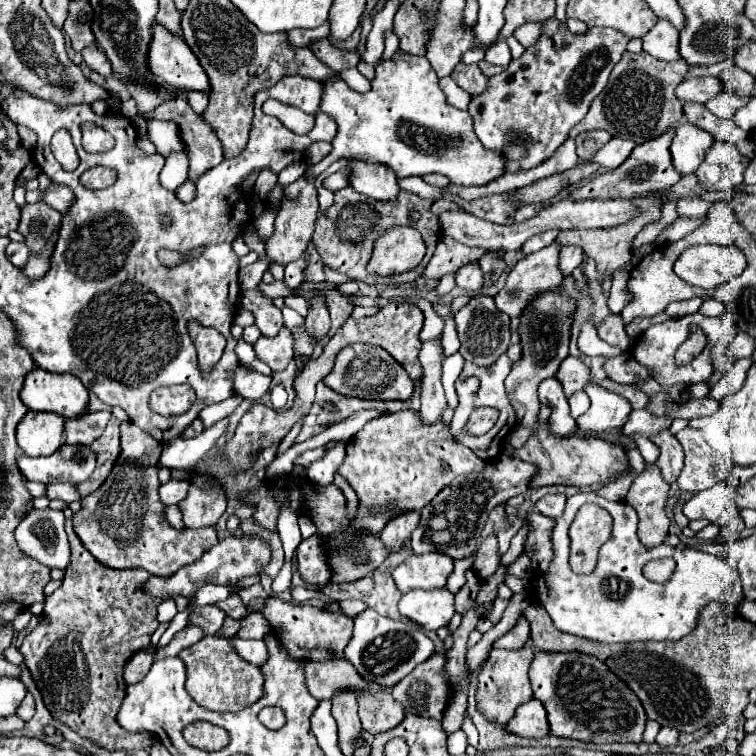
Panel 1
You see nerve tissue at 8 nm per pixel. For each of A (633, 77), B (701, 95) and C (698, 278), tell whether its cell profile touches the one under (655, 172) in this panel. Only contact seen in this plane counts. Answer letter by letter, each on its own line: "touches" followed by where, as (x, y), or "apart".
A: touches (658, 135)
B: apart
C: apart

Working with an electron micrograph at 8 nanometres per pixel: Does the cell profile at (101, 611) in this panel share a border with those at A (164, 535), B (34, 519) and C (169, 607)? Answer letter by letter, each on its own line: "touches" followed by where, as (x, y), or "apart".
A: touches (100, 561)
B: touches (68, 544)
C: touches (156, 613)

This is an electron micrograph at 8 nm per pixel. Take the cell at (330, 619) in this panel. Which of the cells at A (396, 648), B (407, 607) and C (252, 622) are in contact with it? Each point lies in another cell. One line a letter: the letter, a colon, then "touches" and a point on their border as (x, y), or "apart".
A: touches (349, 638)
B: apart
C: touches (265, 619)

